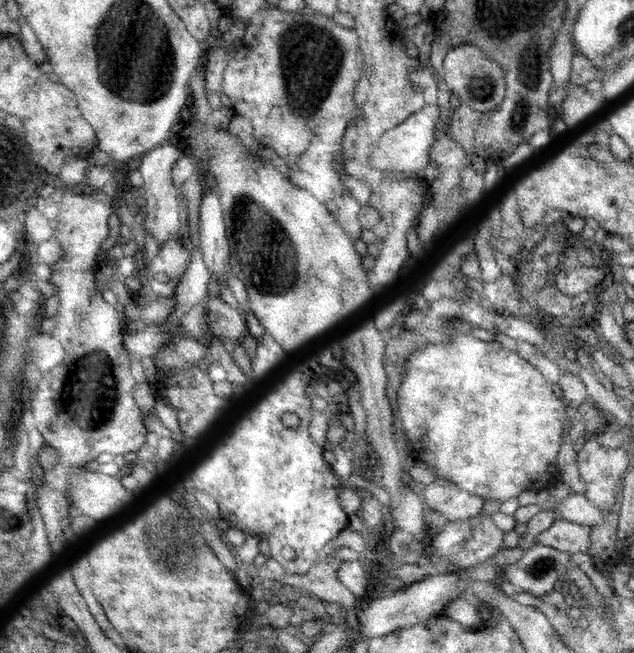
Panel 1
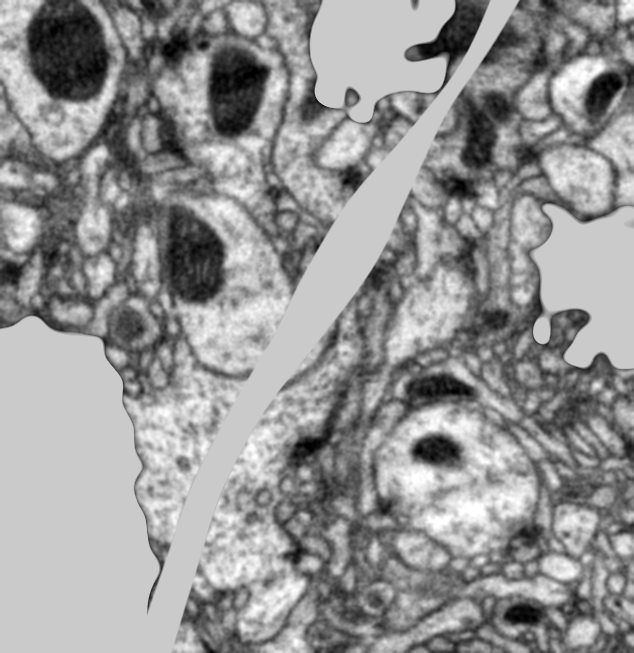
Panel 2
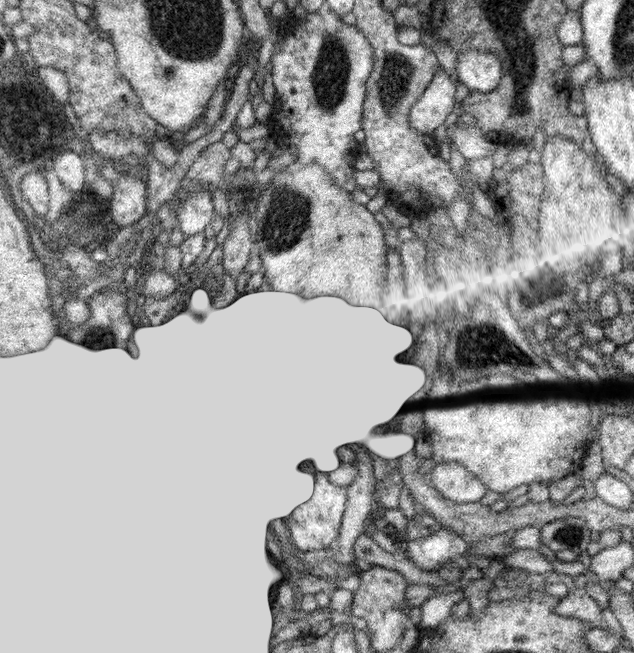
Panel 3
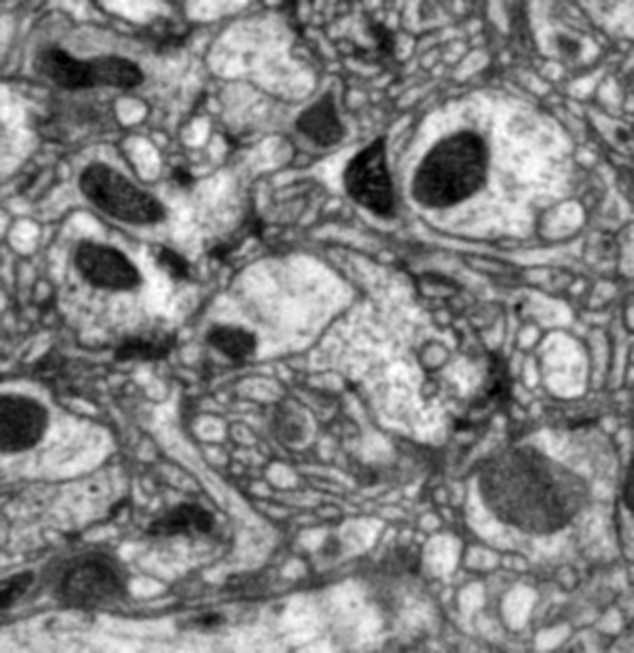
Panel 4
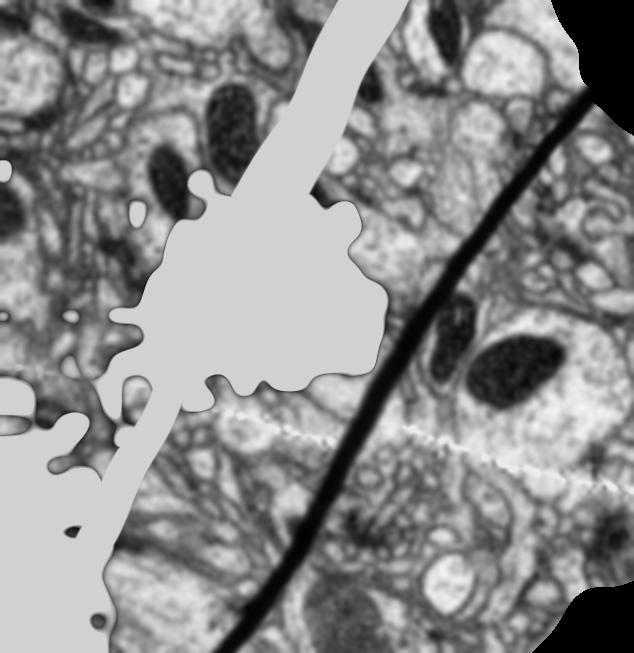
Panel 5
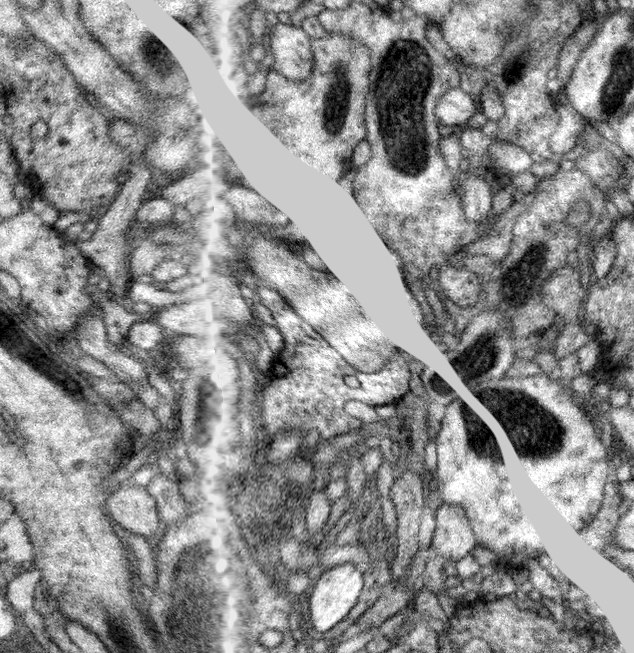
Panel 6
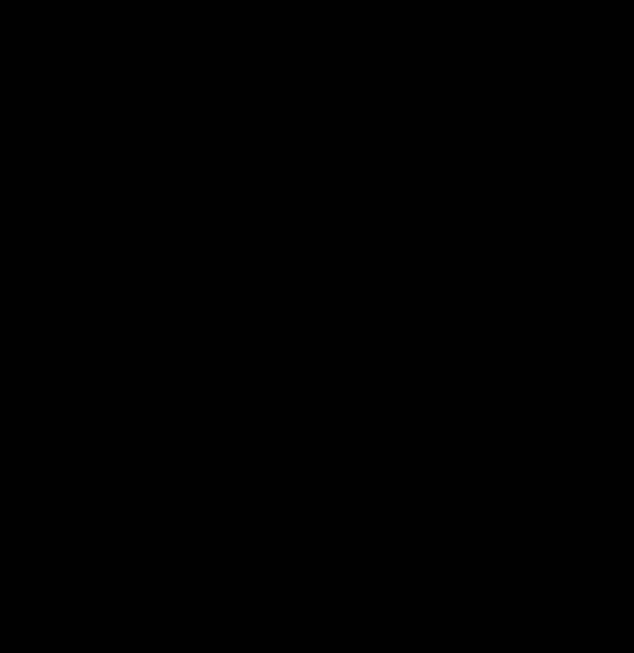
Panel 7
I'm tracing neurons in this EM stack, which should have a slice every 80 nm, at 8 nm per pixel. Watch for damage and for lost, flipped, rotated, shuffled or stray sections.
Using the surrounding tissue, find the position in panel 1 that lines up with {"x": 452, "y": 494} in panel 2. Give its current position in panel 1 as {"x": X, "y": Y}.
{"x": 477, "y": 444}

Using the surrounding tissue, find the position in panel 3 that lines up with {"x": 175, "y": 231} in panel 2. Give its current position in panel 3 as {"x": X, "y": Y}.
{"x": 270, "y": 194}

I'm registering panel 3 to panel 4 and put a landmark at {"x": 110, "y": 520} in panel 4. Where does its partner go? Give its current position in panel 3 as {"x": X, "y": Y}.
{"x": 94, "y": 136}

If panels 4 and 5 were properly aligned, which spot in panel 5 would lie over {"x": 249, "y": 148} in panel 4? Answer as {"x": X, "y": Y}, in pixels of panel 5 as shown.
{"x": 439, "y": 223}

